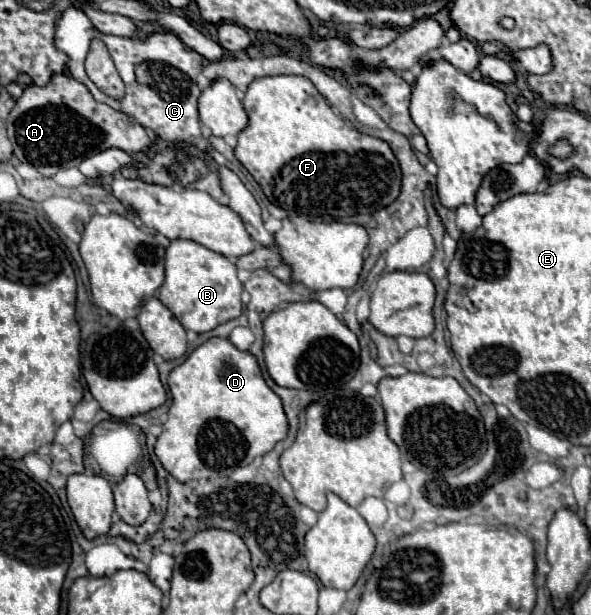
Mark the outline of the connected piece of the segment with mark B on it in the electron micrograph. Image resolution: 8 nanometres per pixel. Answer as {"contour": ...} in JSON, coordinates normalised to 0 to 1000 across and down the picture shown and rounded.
{"contour":[[[296,389],[279,408],[279,460],[269,470],[269,489],[303,519],[313,535],[350,541],[367,528],[408,512],[411,463],[401,454],[398,428],[330,392]]]}

